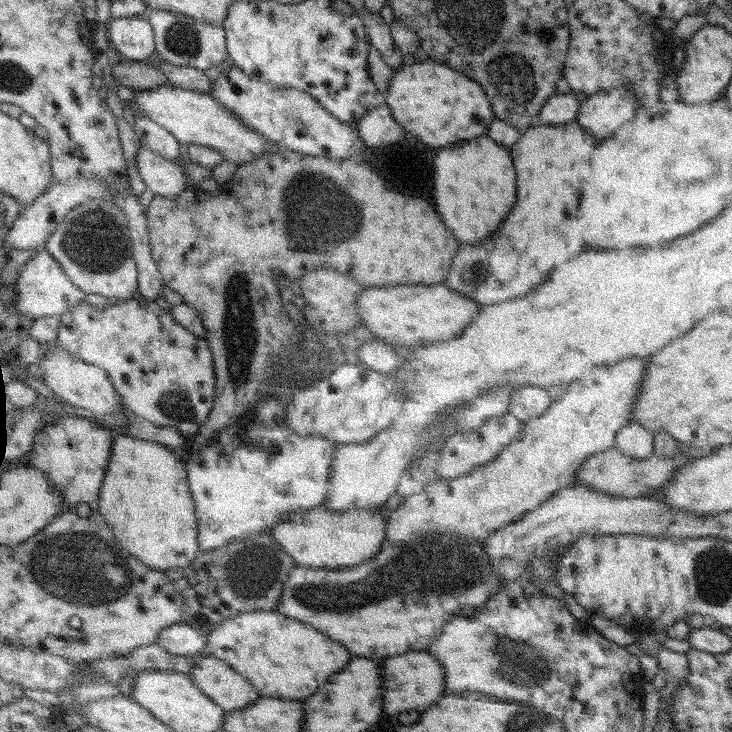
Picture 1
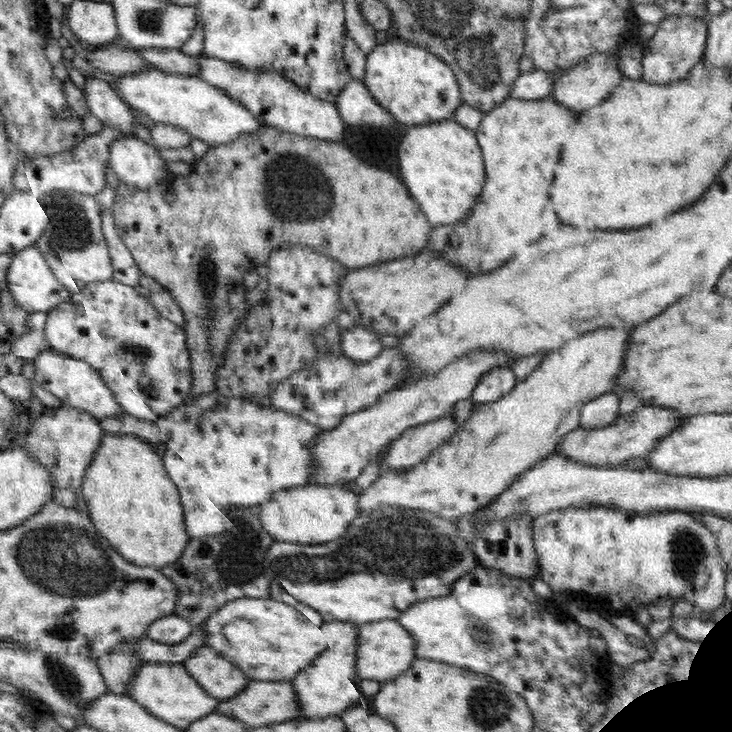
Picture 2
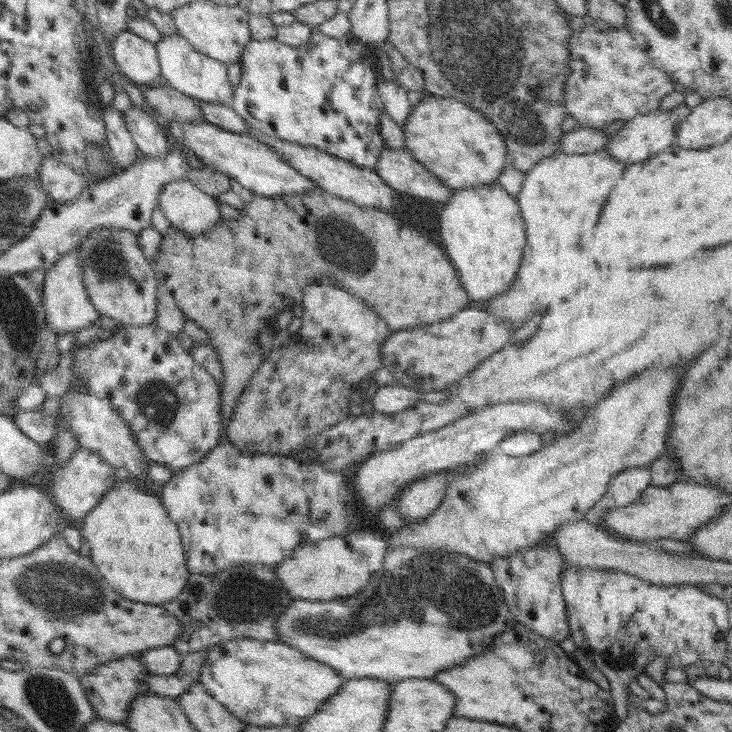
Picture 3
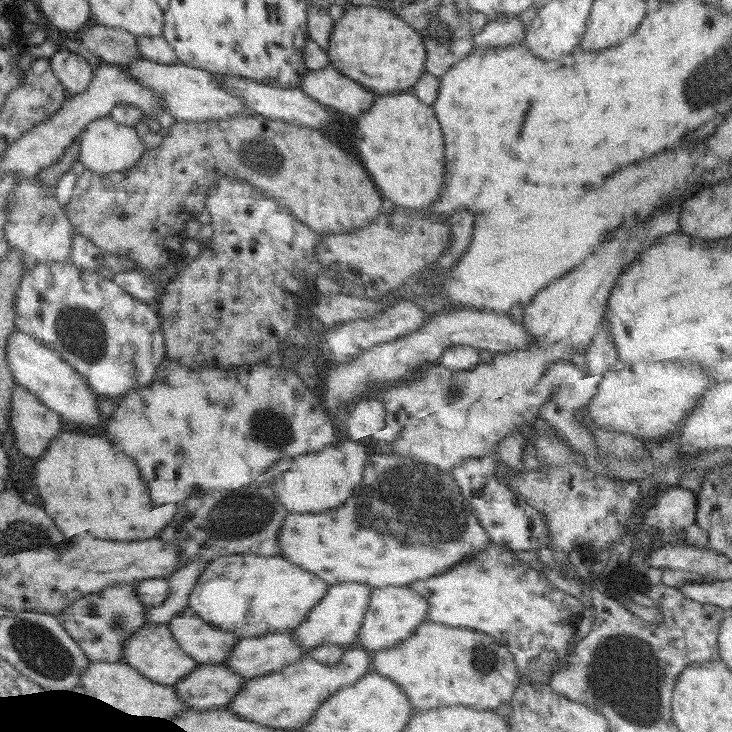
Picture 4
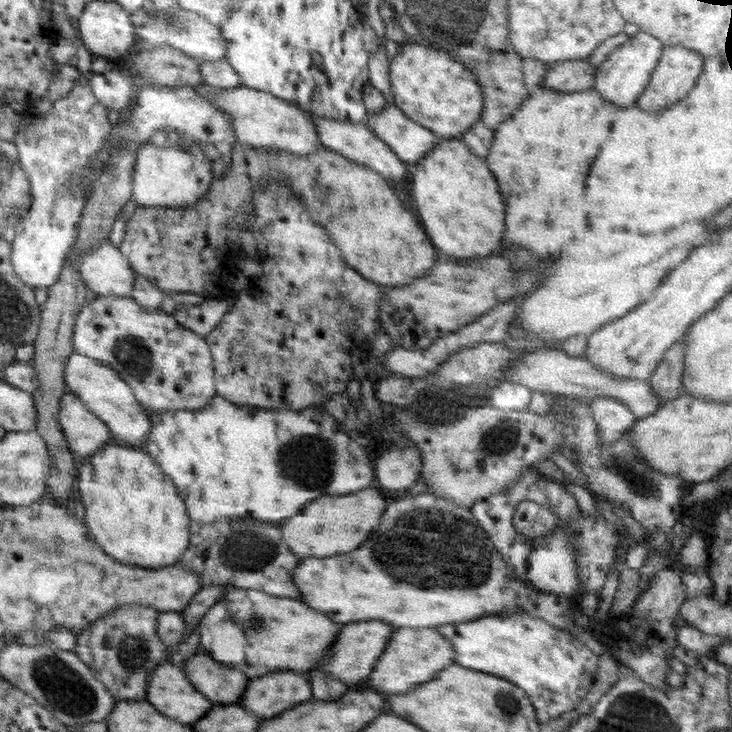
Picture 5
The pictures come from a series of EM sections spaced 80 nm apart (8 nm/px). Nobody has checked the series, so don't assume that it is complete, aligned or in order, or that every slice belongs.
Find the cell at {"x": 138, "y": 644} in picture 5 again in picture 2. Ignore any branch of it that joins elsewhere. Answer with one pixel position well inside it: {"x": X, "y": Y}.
{"x": 119, "y": 667}

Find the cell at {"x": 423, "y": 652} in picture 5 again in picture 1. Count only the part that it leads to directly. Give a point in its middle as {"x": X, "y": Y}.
{"x": 414, "y": 682}

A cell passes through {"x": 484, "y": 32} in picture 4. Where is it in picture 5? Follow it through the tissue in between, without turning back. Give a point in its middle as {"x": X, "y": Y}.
{"x": 571, "y": 76}

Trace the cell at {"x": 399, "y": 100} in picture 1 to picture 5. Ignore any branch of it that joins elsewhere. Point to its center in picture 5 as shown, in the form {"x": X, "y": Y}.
{"x": 430, "y": 85}

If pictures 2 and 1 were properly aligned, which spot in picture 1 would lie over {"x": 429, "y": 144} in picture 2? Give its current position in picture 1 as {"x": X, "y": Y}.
{"x": 463, "y": 167}

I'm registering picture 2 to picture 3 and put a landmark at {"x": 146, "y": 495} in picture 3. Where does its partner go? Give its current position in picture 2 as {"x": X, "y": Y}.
{"x": 144, "y": 454}

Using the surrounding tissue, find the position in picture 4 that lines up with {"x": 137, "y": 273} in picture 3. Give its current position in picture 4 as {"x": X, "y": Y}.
{"x": 47, "y": 211}

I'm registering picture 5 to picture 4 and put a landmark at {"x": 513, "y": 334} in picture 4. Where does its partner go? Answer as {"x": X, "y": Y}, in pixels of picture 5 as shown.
{"x": 569, "y": 374}

